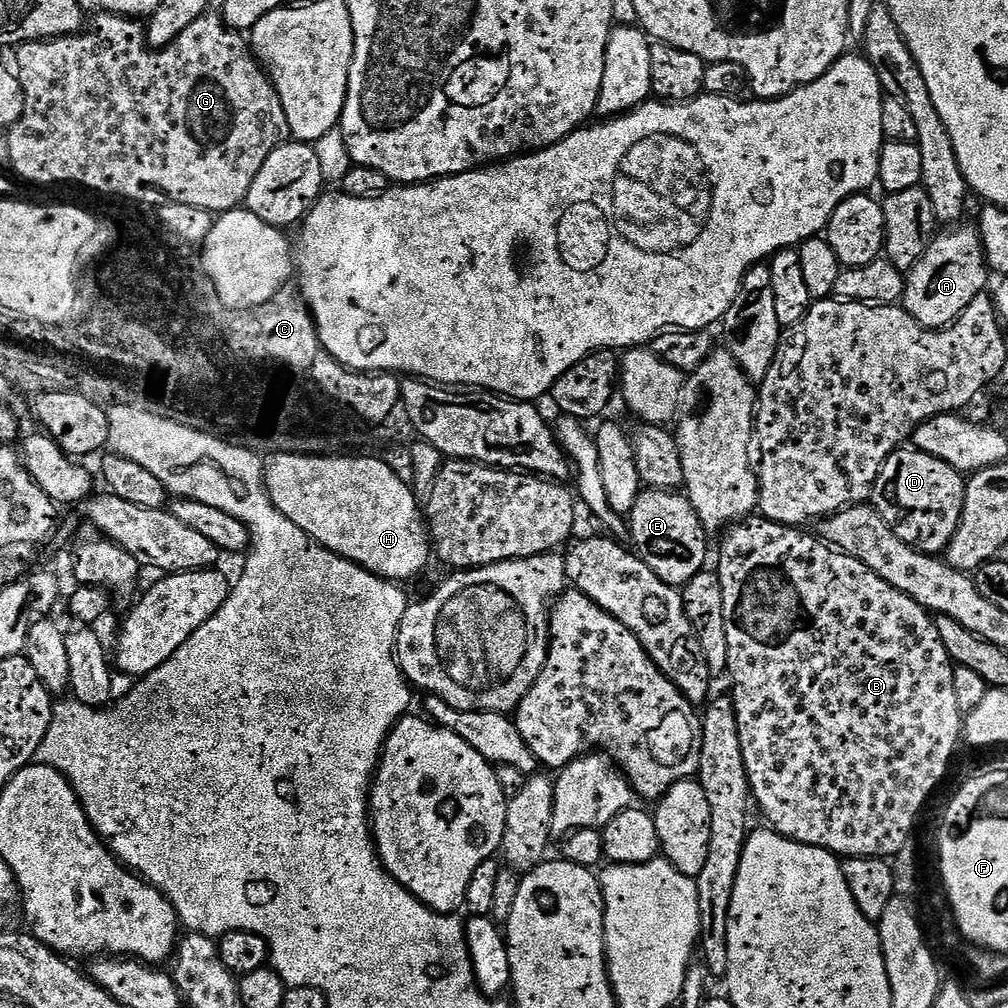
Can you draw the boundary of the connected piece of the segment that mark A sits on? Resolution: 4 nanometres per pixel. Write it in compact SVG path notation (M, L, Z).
M964 227L941 231L918 258L916 265L906 272L902 307L923 328L947 328L976 296L985 291L984 283L990 277L990 269L984 258L980 233L975 227Z

